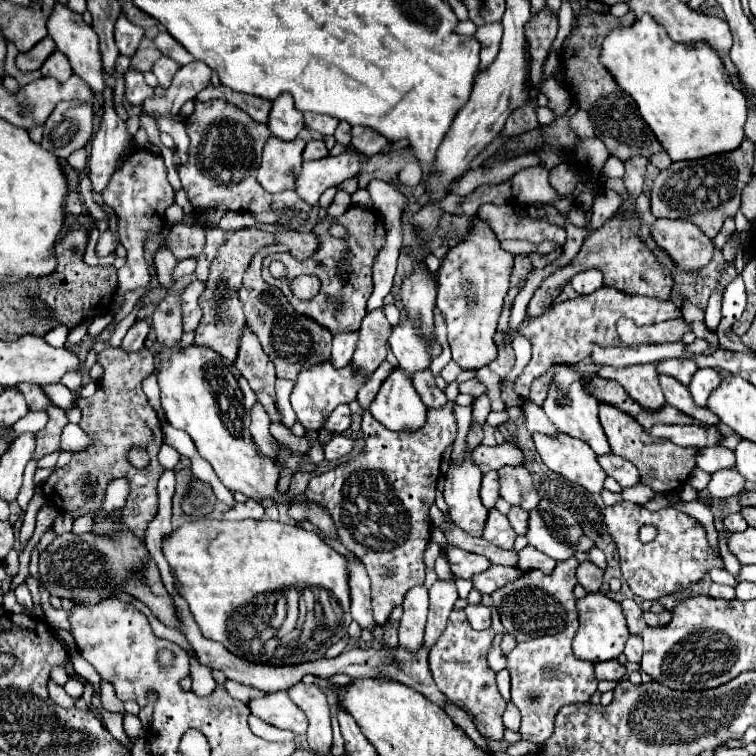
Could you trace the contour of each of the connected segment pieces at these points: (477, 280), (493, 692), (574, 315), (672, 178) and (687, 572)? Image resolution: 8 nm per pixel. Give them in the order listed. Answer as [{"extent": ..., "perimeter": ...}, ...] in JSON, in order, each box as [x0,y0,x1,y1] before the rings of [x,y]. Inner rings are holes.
[{"extent":[437,216,513,372],"perimeter":[[[479,216],[473,218],[471,230],[461,242],[449,248],[443,258],[443,266],[437,274],[439,298],[437,308],[447,324],[449,346],[453,360],[465,368],[477,372],[489,366],[497,358],[497,346],[493,334],[497,330],[497,320],[501,316],[503,298],[509,290],[509,276],[513,268],[513,254],[501,248],[495,232]]]},{"extent":[429,610,507,740],"perimeter":[[[453,610],[445,632],[439,636],[437,644],[429,652],[429,666],[431,666],[437,688],[453,704],[469,712],[481,736],[487,740],[503,740],[505,726],[501,722],[501,716],[505,712],[507,702],[497,692],[495,672],[487,664],[487,652],[489,652],[493,636],[495,636],[493,628],[477,632],[467,622],[467,616],[463,610]]]},{"extent":[515,286,681,396],"perimeter":[[[603,286],[595,290],[593,294],[567,300],[561,304],[553,304],[549,312],[545,312],[539,318],[533,318],[531,322],[521,324],[521,334],[527,336],[533,344],[533,358],[529,366],[523,370],[519,380],[515,382],[515,392],[519,396],[529,396],[531,382],[539,378],[553,362],[555,358],[577,364],[579,360],[587,358],[593,350],[593,344],[599,346],[619,346],[617,330],[615,324],[621,316],[627,316],[635,320],[637,326],[647,326],[647,324],[659,324],[665,320],[675,320],[681,318],[681,308],[675,306],[671,300],[657,300],[649,296],[631,296],[619,290],[613,290],[609,286]]]},{"extent":[651,140,755,240],"perimeter":[[[743,140],[743,144],[729,154],[717,154],[699,160],[673,162],[669,168],[661,170],[651,188],[651,214],[655,218],[689,220],[711,240],[719,234],[725,218],[735,218],[739,210],[741,190],[751,180],[755,144]]]},{"extent":[603,502,723,600],"perimeter":[[[621,502],[603,510],[603,522],[619,550],[621,572],[633,594],[643,600],[659,600],[663,596],[675,594],[693,582],[705,578],[711,568],[723,568],[723,558],[707,542],[705,528],[695,518],[677,512],[675,508],[663,508],[649,512],[645,506],[633,502]],[[651,524],[657,528],[653,542],[643,544],[639,540],[639,528]]]}]

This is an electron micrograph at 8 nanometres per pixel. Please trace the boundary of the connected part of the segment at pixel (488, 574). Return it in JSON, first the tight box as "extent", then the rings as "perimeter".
{"extent":[473,566,523,594],"perimeter":[[[491,566],[489,570],[473,576],[473,586],[481,594],[493,594],[497,588],[503,588],[505,584],[517,580],[523,576],[519,568],[509,568],[509,566]]]}

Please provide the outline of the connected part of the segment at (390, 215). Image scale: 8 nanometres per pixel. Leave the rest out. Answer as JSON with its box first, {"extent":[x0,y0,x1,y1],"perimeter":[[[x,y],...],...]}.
{"extent":[367,180,405,266],"perimeter":[[[371,180],[367,190],[387,232],[385,244],[377,252],[373,266],[393,266],[393,258],[397,260],[401,250],[401,212],[405,210],[405,196],[383,180]]]}

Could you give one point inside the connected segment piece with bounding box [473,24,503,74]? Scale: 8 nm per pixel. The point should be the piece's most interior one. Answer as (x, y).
(489, 35)

